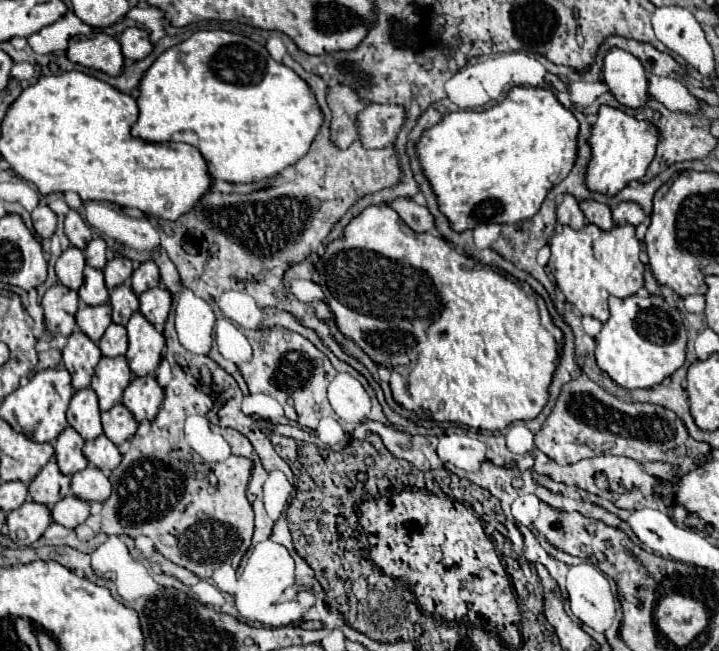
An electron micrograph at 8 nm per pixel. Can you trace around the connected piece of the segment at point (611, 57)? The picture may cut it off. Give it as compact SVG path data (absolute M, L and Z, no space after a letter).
M613 48L605 56L605 82L619 104L627 108L645 108L649 100L647 74L633 54Z

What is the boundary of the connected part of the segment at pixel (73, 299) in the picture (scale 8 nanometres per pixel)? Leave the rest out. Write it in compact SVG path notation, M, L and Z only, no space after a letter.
M55 284L45 292L41 306L43 306L47 330L51 334L59 332L63 336L71 336L75 328L75 312L79 306L77 292L61 284Z

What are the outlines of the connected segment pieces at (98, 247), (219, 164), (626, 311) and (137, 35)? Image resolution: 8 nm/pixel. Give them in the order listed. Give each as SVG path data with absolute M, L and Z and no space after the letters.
M95 238L89 242L89 246L85 248L85 260L87 260L87 266L91 268L103 268L107 258L105 258L105 252L107 252L107 246L105 246L105 240L103 238Z
M199 30L181 44L165 50L143 74L137 106L139 122L131 128L133 138L157 144L191 144L205 156L211 178L233 184L261 182L301 160L323 122L311 90L291 68L275 62L265 46L225 30Z
M609 296L611 316L603 324L595 348L597 366L621 388L637 390L651 388L669 378L685 362L687 330L675 306L669 306L661 296L629 298Z
M125 28L119 34L119 46L123 58L129 60L143 60L153 50L153 44L149 42L149 32L141 28Z

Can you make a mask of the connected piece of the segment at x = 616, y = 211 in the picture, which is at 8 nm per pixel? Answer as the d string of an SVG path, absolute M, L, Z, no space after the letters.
M621 202L617 208L613 208L613 222L617 226L621 224L639 226L643 220L645 220L645 212L635 202Z

